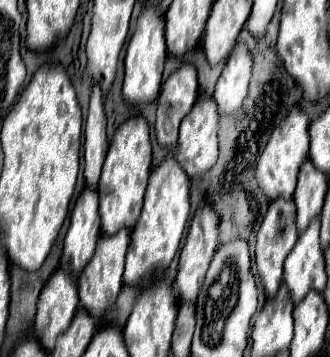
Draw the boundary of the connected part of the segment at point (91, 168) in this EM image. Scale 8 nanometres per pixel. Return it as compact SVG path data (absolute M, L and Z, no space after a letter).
M92 85L90 105L88 105L88 119L84 127L84 179L86 185L96 189L100 179L100 169L108 151L108 137L106 137L106 117L102 109L102 91L100 85Z

